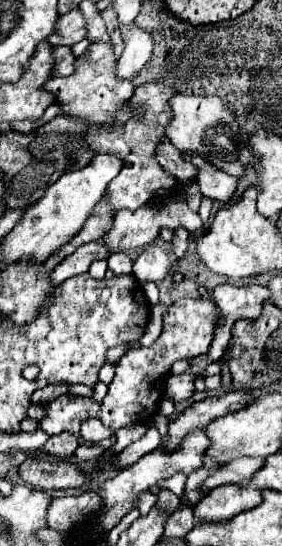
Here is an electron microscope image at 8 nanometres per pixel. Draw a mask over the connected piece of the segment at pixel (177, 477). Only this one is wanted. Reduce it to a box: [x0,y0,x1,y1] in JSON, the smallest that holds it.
[157,473,186,498]

